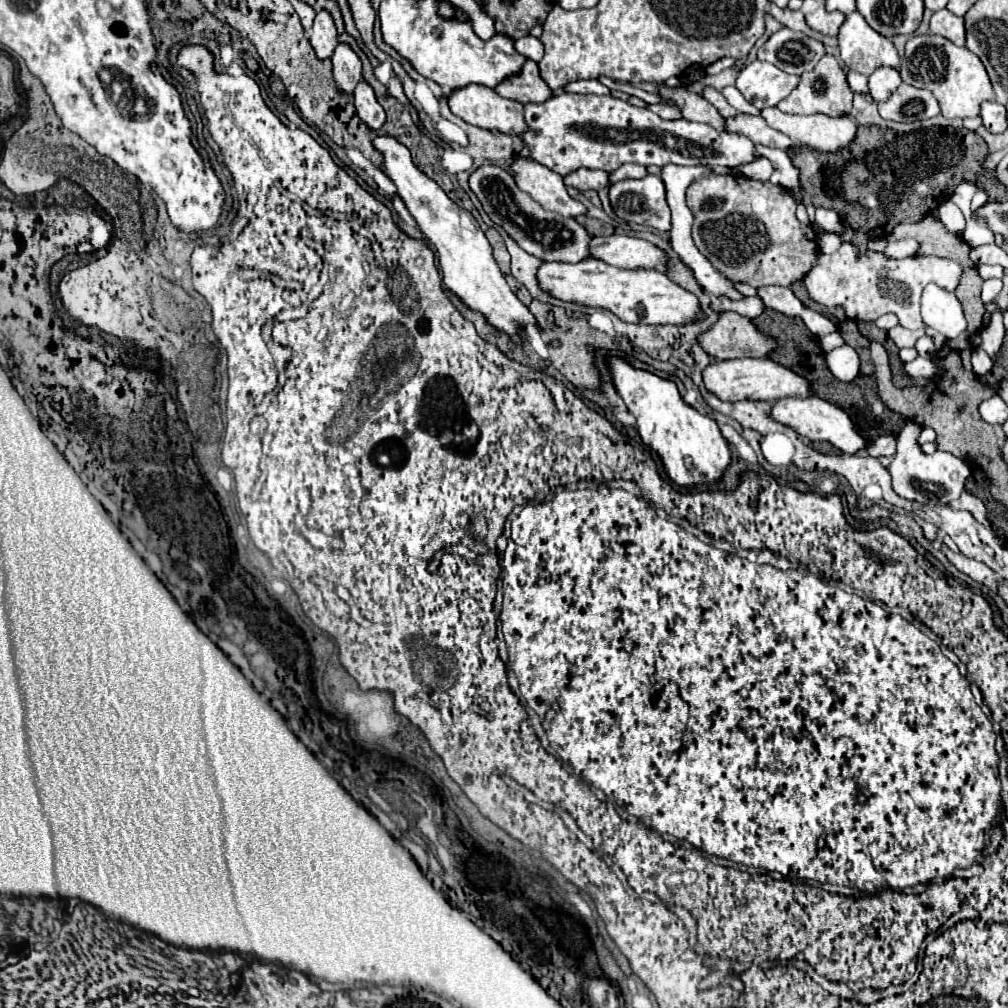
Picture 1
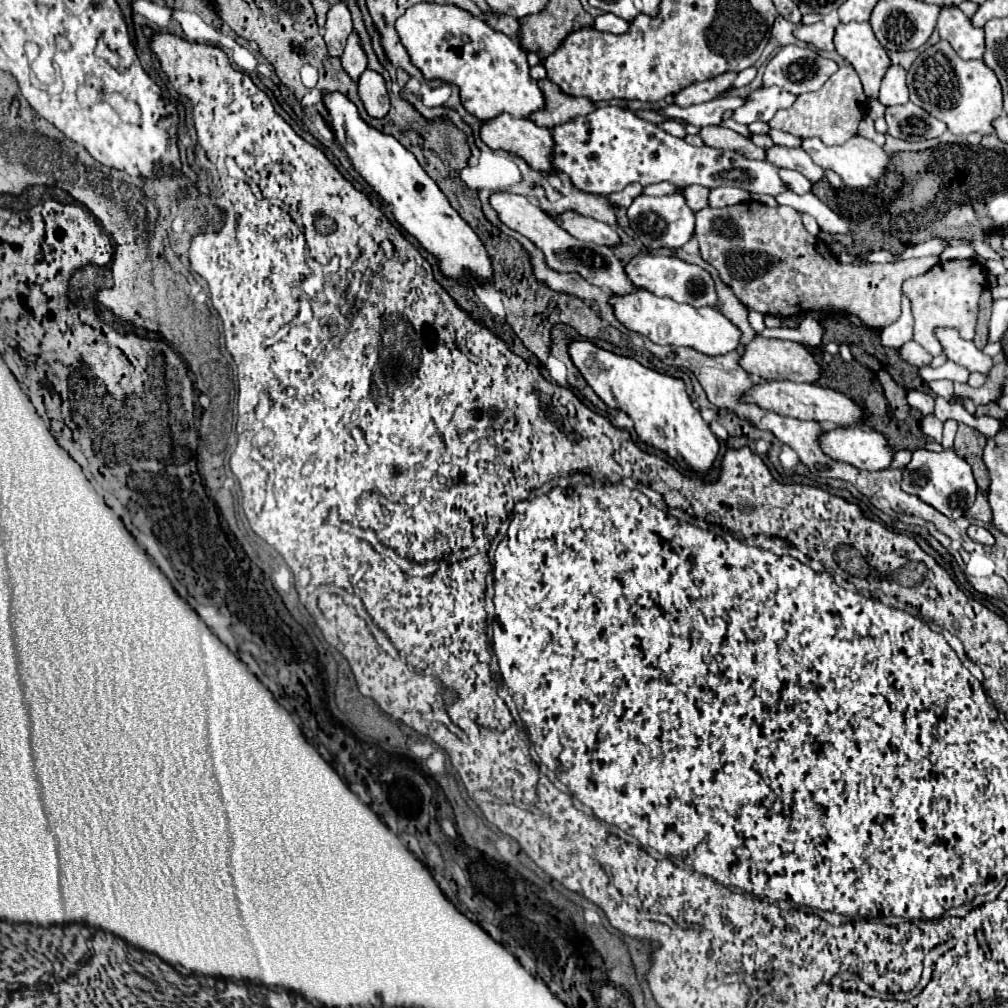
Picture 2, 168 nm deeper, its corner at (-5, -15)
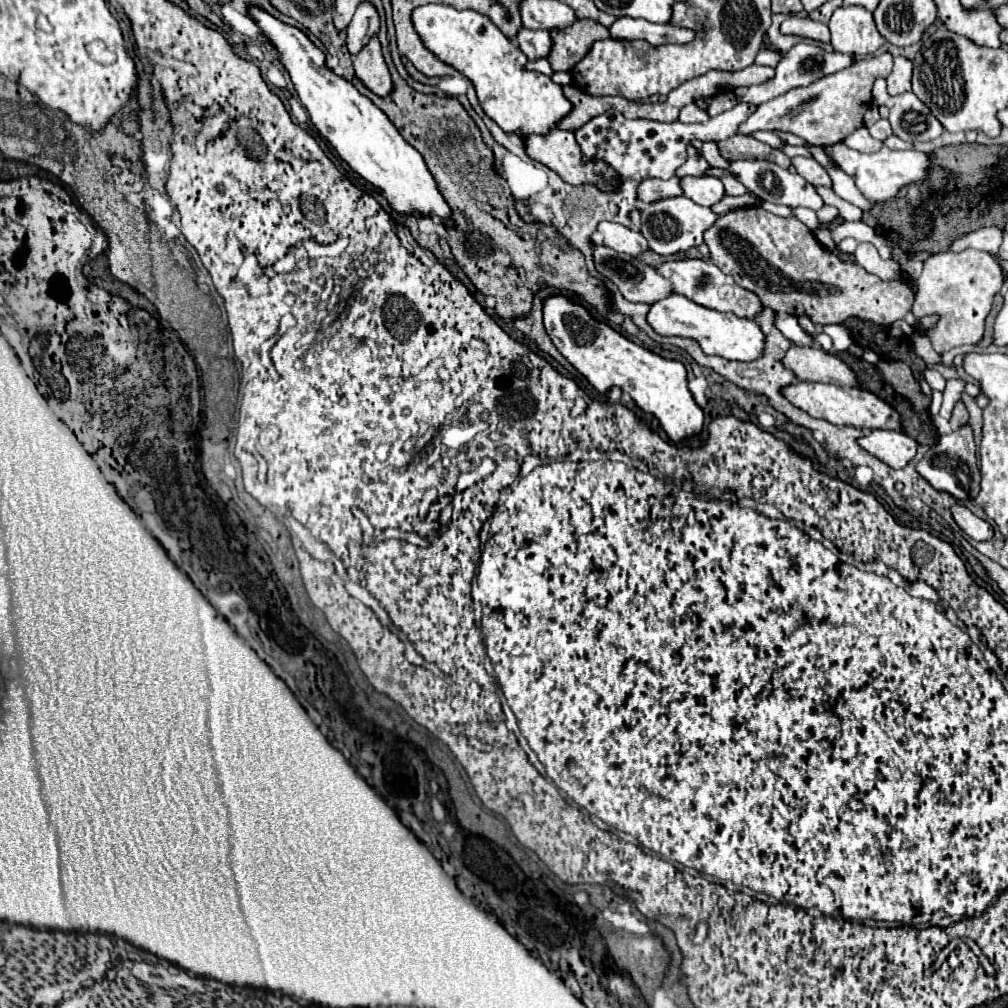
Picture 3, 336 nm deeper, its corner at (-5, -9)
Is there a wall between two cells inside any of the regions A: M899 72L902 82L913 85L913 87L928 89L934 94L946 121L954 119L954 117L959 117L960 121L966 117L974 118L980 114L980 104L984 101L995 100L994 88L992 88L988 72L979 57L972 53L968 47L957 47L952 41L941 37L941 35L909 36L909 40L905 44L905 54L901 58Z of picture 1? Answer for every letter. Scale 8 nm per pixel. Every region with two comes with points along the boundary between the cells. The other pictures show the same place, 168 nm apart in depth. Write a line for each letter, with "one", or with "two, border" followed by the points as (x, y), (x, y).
A: one

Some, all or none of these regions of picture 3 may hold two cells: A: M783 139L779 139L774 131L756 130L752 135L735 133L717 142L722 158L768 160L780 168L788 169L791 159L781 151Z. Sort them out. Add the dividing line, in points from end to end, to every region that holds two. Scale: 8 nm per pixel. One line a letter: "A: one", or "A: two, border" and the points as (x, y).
A: two, border (751, 137), (765, 143), (779, 149)

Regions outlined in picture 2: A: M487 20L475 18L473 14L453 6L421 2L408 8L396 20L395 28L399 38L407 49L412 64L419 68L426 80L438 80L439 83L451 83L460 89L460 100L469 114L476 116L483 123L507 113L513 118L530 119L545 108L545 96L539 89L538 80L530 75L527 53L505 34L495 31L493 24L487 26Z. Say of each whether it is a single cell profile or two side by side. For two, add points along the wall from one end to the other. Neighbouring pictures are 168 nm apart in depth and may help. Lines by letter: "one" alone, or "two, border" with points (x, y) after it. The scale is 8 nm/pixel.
A: one

